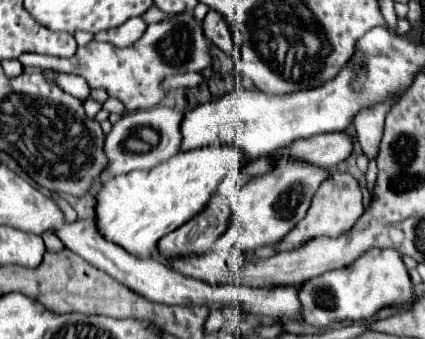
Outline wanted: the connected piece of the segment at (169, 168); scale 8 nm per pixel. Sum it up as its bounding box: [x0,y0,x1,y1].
[96,146,244,258]

